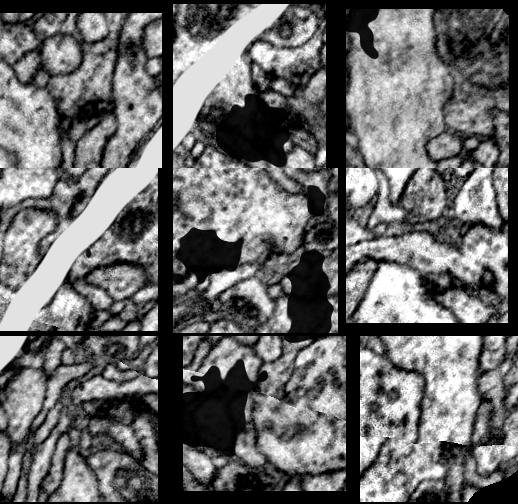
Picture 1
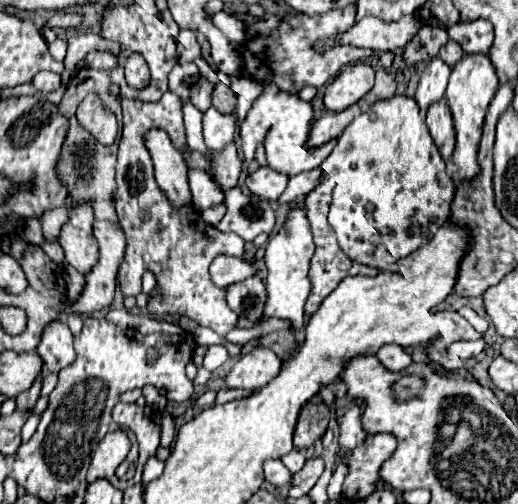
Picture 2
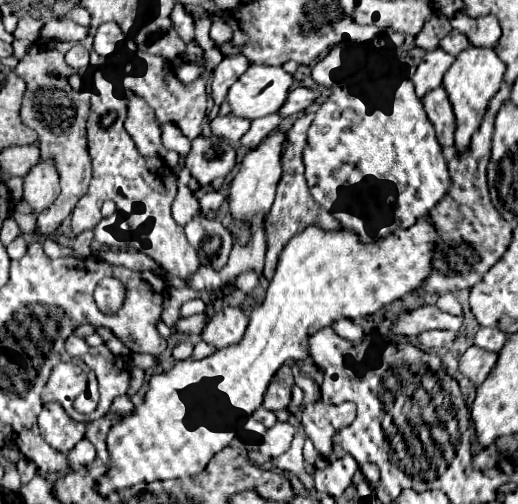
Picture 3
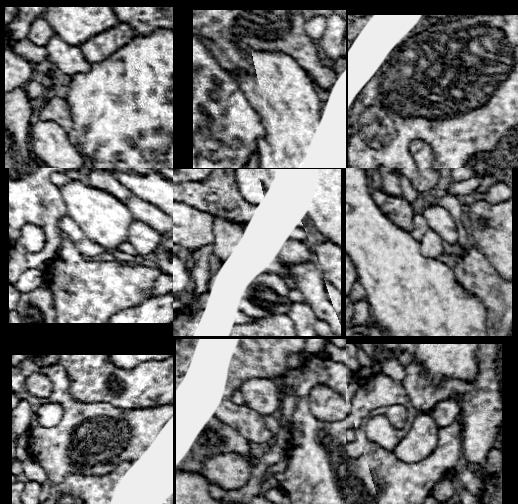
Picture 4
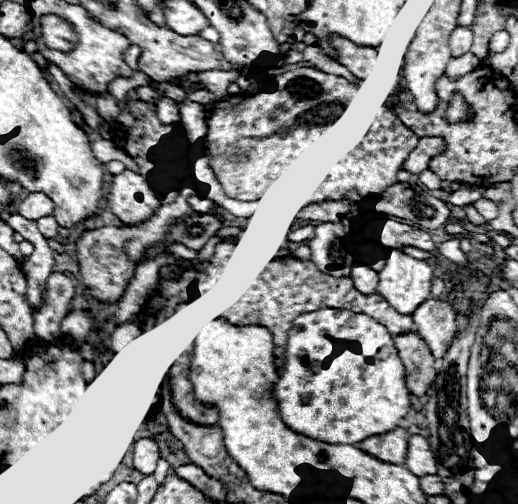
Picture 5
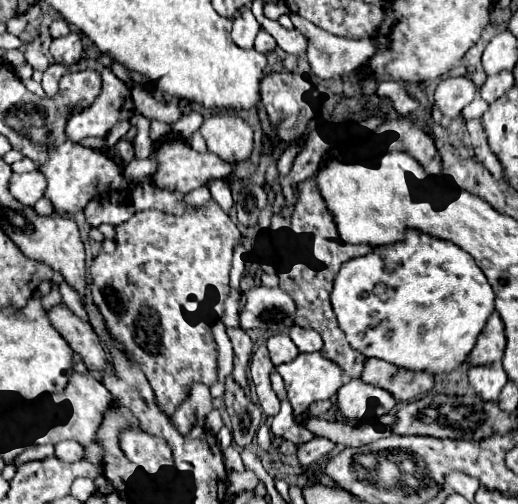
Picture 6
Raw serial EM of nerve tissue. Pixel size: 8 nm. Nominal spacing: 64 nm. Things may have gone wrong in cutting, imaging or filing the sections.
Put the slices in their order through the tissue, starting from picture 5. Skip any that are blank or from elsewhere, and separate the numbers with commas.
5, 6, 1, 2, 3, 4

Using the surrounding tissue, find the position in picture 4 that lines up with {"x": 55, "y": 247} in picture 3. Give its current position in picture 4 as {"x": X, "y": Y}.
{"x": 282, "y": 460}

